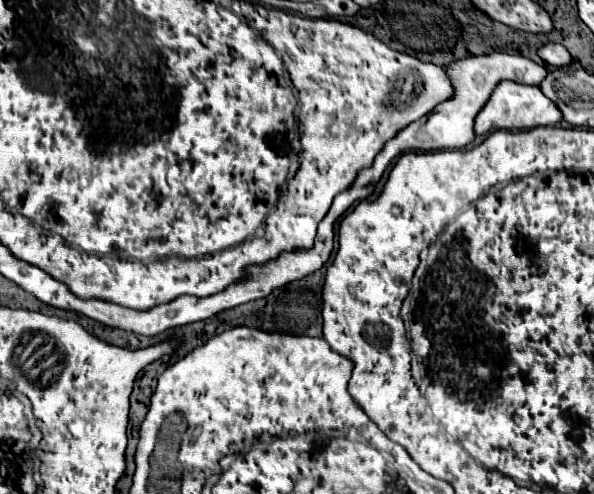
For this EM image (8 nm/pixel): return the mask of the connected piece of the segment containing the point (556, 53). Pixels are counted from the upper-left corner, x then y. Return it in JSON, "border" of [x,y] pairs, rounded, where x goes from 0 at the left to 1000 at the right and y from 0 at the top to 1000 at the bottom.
{"border":[[[928,85],[914,89],[904,97],[904,109],[918,130],[928,130],[938,138],[951,138],[961,130],[961,109],[944,89],[928,89]]]}

